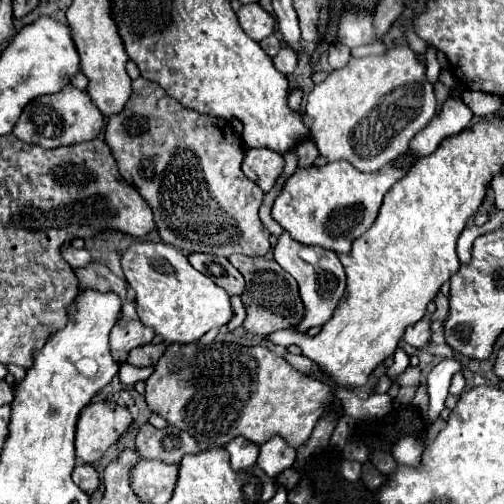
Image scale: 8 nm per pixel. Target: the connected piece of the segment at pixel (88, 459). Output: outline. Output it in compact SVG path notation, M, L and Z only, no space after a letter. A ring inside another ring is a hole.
M113 401L89 403L77 421L75 449L83 463L95 463L129 429L133 415Z

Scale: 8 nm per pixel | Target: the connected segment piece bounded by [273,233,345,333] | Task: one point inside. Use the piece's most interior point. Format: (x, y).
(321, 286)

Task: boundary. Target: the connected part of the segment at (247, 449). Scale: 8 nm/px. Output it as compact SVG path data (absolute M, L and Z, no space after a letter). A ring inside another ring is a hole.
M231 439L231 443L227 443L225 449L231 455L231 467L235 471L249 469L251 465L257 463L257 455L259 455L257 443L243 443L243 439Z

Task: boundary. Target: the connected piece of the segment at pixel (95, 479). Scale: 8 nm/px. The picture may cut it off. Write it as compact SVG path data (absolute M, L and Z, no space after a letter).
M77 465L75 471L73 471L73 481L87 493L87 495L93 495L101 481L99 481L99 475L95 471L93 465Z

